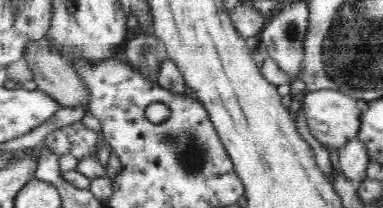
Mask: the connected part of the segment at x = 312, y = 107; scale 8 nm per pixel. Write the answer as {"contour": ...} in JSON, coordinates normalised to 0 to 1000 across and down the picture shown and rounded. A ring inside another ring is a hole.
{"contour":[[[830,428],[830,438],[820,442],[799,438],[791,457],[786,514],[791,519],[802,582],[799,601],[809,639],[851,716],[872,707],[883,726],[903,688],[937,654],[945,500],[940,486],[909,466],[901,447],[875,428]]]}

